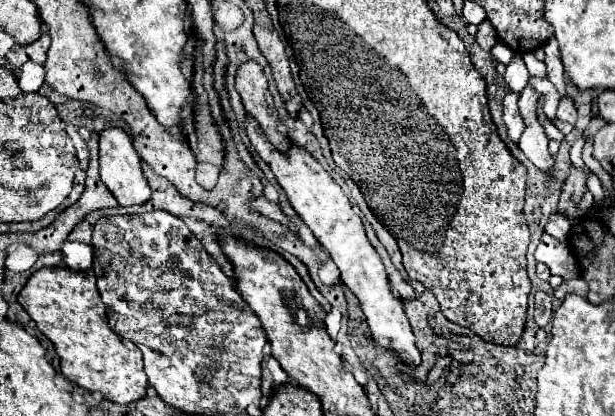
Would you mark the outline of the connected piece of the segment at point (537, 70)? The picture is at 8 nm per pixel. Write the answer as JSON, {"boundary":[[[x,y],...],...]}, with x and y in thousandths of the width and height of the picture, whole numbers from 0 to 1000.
{"boundary":[[[854,125],[849,139],[863,183],[891,185],[885,149],[872,142],[865,125]]]}

